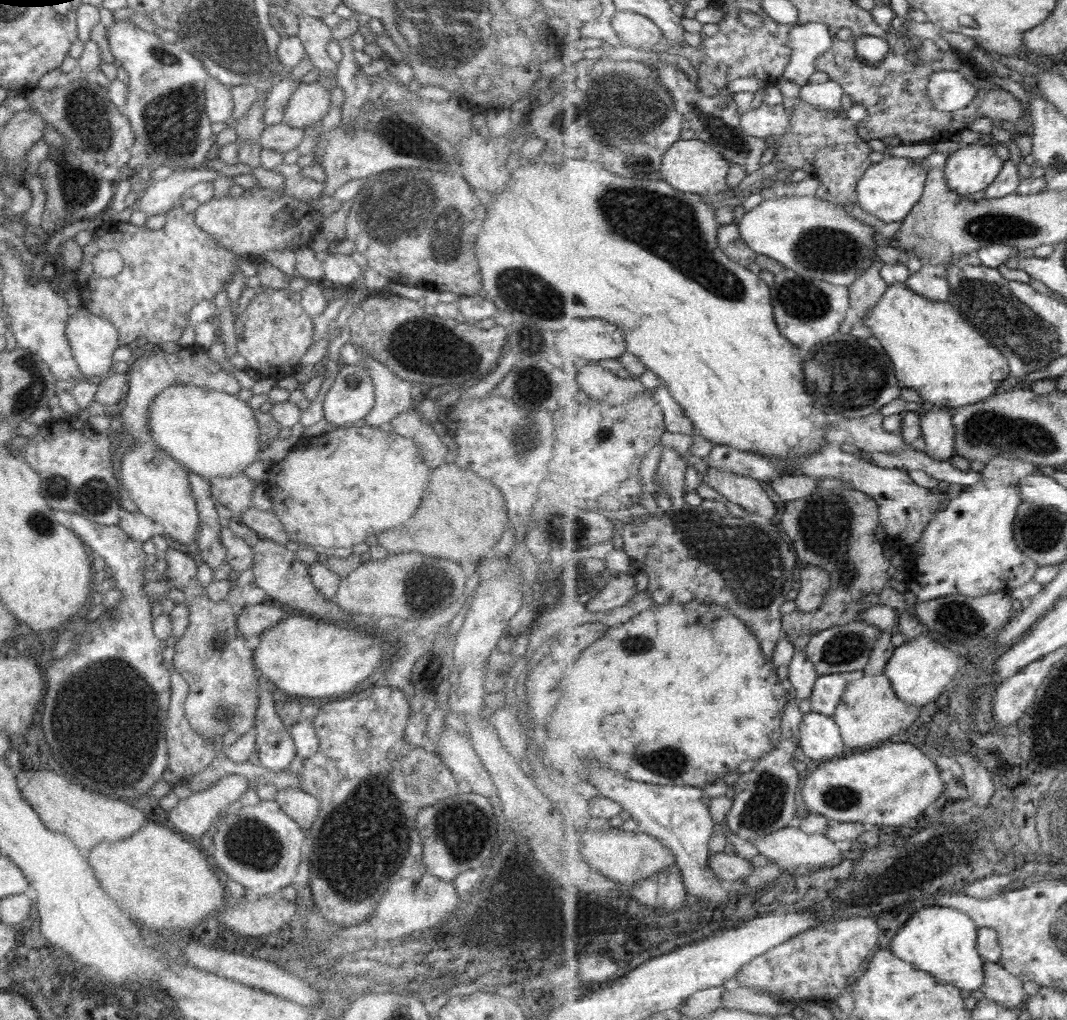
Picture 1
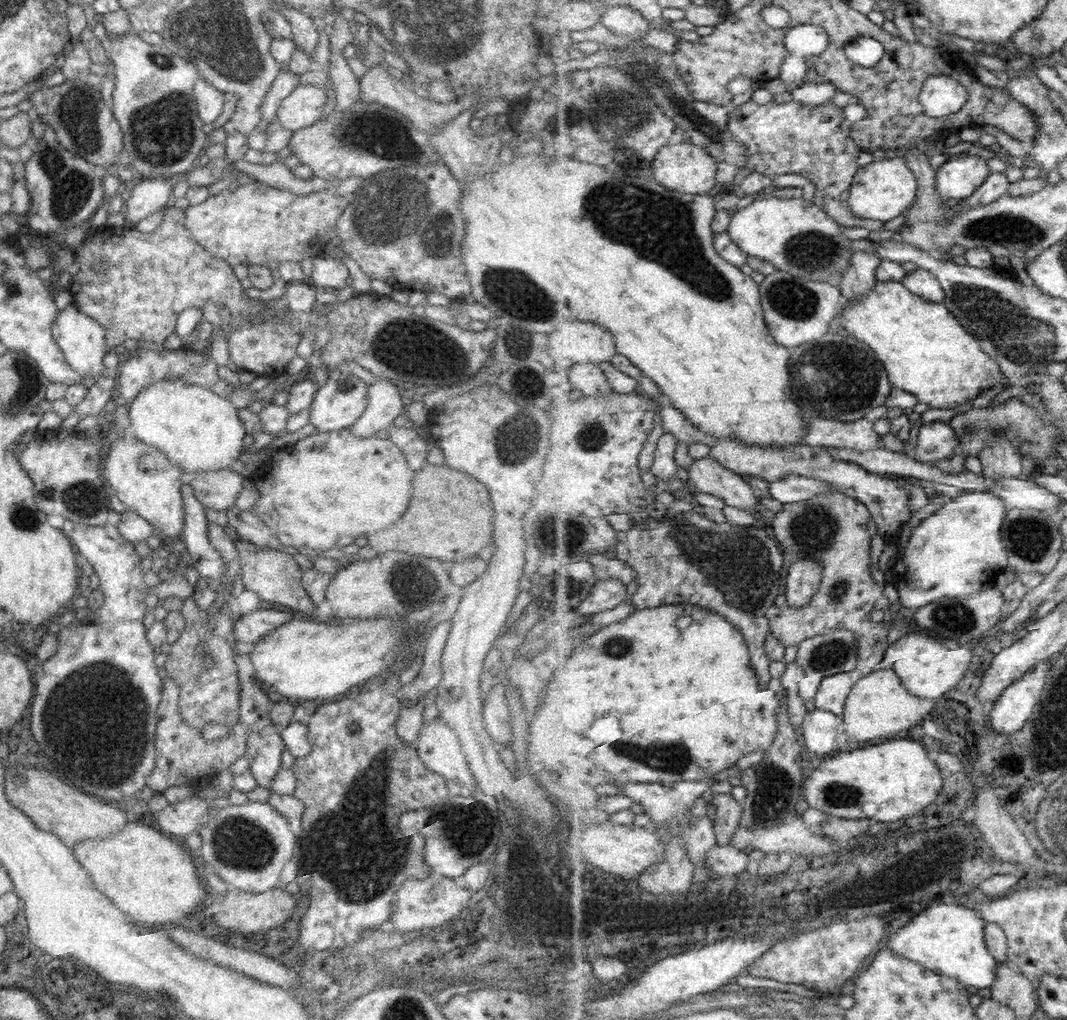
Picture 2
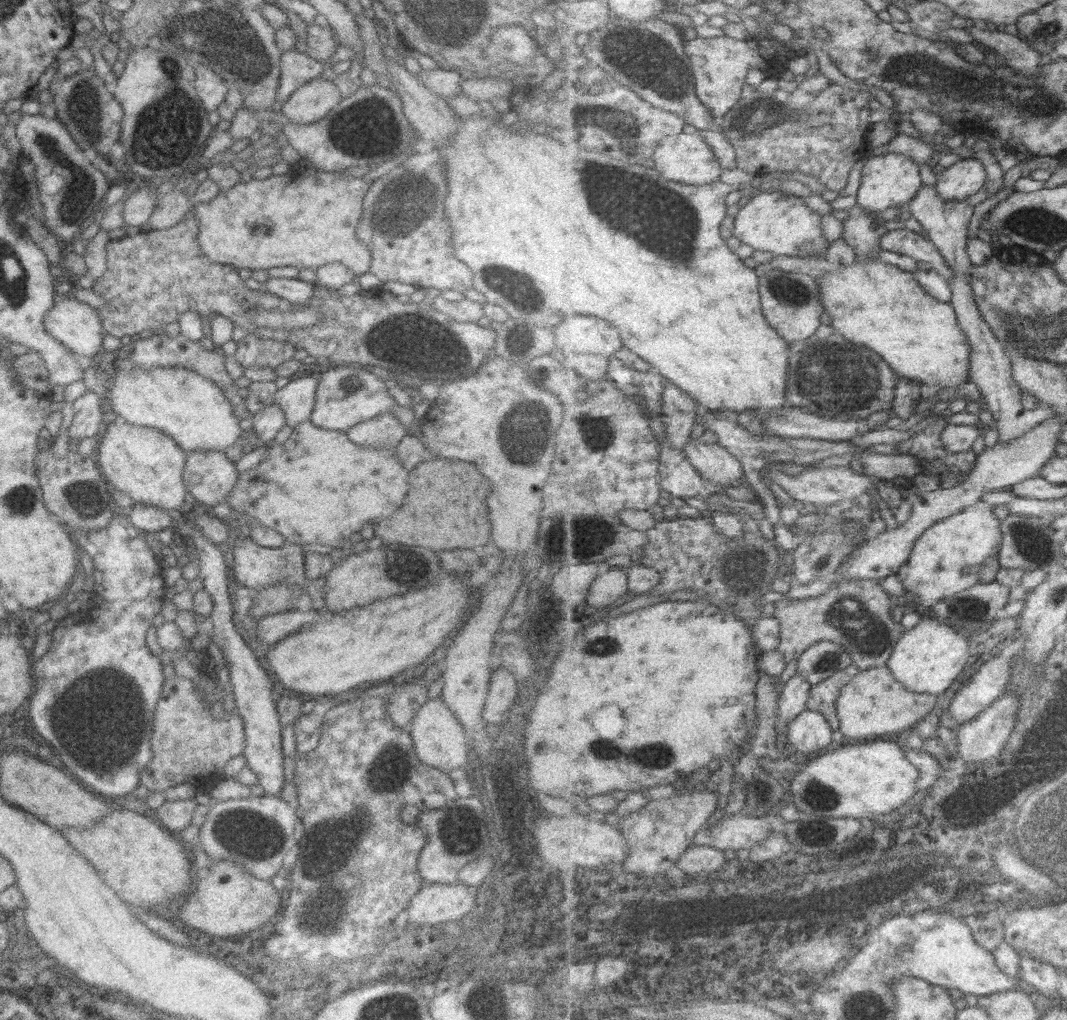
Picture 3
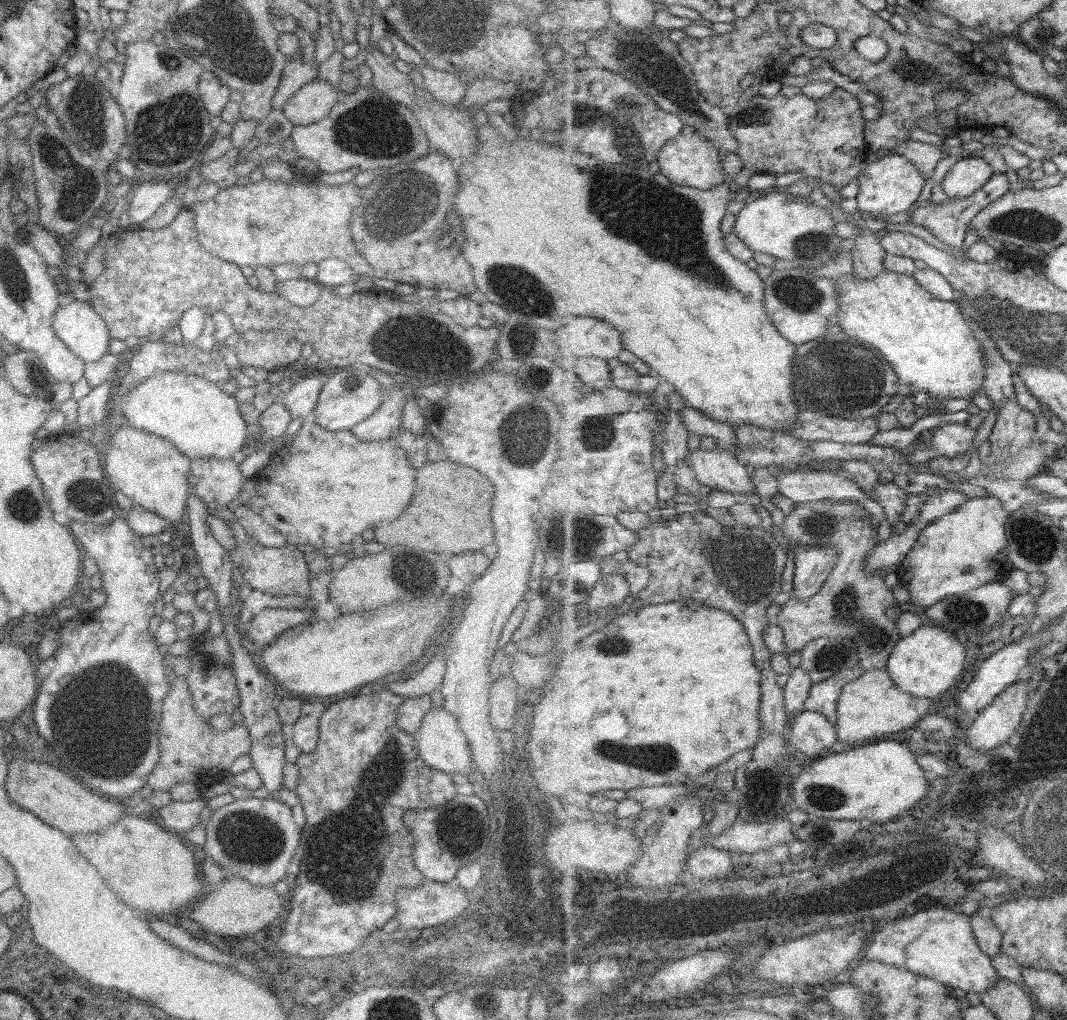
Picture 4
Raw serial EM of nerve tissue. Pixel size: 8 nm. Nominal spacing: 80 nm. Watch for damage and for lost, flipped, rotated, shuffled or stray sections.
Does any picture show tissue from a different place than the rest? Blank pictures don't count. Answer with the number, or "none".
none

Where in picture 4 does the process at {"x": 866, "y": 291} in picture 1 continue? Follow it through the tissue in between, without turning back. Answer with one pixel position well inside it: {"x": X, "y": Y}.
{"x": 868, "y": 258}

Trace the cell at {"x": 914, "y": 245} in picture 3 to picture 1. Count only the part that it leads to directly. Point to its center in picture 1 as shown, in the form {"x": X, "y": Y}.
{"x": 1032, "y": 329}

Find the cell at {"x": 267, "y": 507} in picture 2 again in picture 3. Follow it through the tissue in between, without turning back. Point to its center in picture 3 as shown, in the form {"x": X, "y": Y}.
{"x": 316, "y": 488}

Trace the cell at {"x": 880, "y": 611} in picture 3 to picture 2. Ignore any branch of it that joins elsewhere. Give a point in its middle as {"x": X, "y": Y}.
{"x": 833, "y": 529}

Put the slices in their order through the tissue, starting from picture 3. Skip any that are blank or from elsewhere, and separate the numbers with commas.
3, 4, 2, 1

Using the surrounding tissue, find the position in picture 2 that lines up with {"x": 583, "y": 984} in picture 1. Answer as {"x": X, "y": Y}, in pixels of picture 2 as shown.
{"x": 591, "y": 981}

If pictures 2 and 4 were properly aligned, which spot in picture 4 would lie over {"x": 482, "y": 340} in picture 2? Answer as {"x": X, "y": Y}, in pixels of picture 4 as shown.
{"x": 490, "y": 337}

